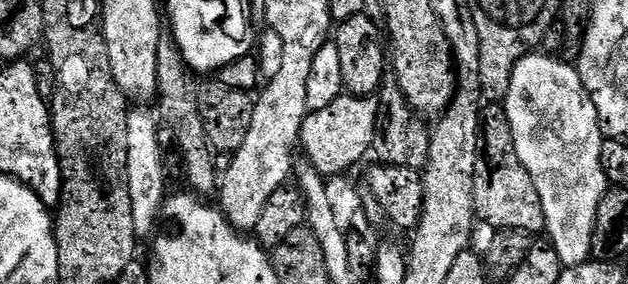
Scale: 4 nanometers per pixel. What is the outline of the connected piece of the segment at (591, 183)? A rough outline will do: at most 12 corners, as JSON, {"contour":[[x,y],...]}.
{"contour":[[516,65],[504,106],[563,268],[595,246],[604,136],[577,66]]}

